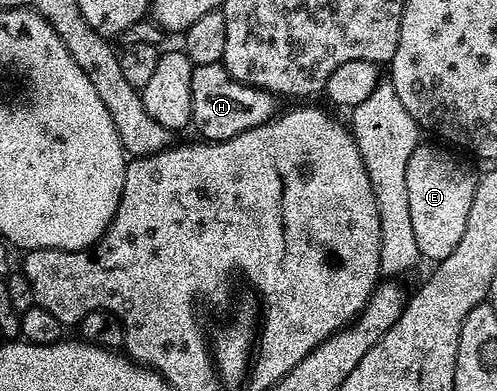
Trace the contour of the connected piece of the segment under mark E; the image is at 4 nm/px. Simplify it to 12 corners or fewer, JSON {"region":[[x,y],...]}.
{"region":[[453,154],[409,155],[409,215],[420,258],[465,235],[476,180]]}

